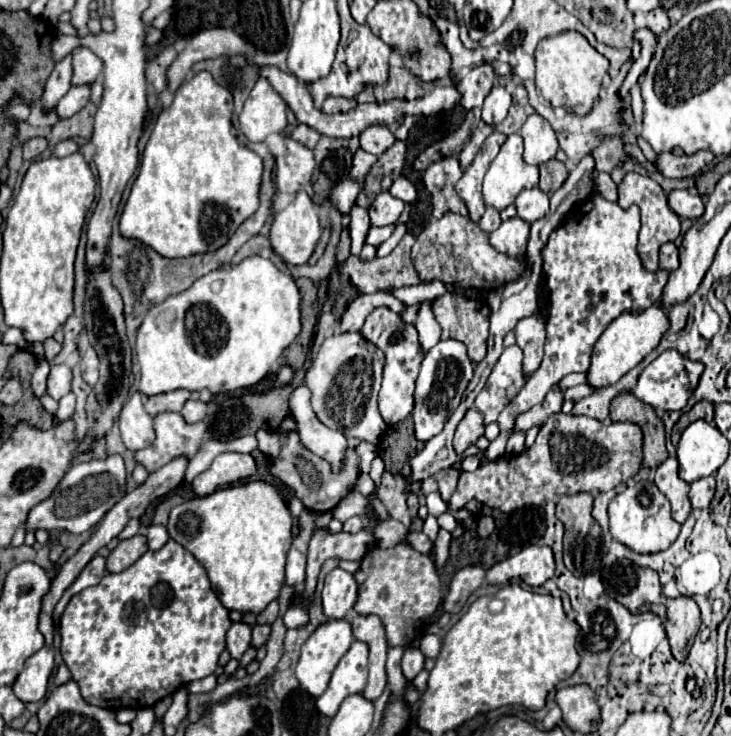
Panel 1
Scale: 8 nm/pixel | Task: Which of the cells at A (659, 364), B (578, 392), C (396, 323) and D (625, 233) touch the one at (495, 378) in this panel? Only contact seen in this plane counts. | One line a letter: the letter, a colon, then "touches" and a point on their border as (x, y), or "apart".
A: apart
B: apart
C: apart
D: touches (512, 398)

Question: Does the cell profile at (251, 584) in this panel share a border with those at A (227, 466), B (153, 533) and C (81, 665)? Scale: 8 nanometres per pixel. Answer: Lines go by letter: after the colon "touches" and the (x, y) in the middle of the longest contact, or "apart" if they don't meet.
A: touches (221, 488)
B: touches (168, 532)
C: touches (205, 572)

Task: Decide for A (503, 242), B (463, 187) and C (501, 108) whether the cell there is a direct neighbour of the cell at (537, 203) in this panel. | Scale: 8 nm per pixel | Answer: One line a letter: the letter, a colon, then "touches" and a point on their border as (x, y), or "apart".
A: touches (523, 219)
B: apart
C: apart

